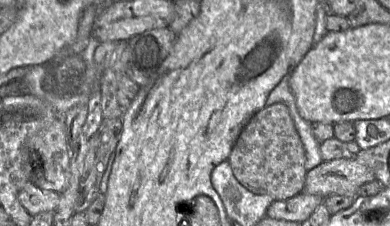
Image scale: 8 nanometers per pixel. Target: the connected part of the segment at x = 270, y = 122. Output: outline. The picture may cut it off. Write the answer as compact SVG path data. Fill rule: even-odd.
M272 104L256 112L240 132L227 161L236 179L254 194L269 195L274 201L279 201L287 200L303 191L307 174L305 149L289 109L284 104Z

